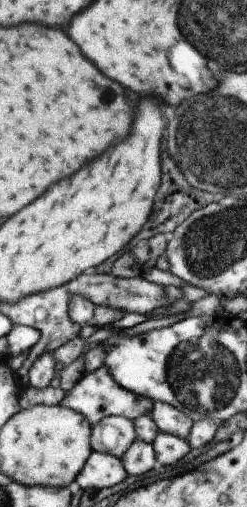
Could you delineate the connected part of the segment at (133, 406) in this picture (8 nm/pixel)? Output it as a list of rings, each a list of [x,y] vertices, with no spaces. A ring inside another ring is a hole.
[[[100,365],[94,371],[83,372],[81,376],[75,381],[71,389],[64,391],[64,397],[60,401],[60,406],[80,413],[88,422],[89,426],[96,425],[106,416],[120,415],[126,419],[136,419],[140,416],[149,416],[150,409],[152,409],[152,400],[144,396],[136,395],[124,387],[120,387],[108,373],[108,369],[104,365]]]

